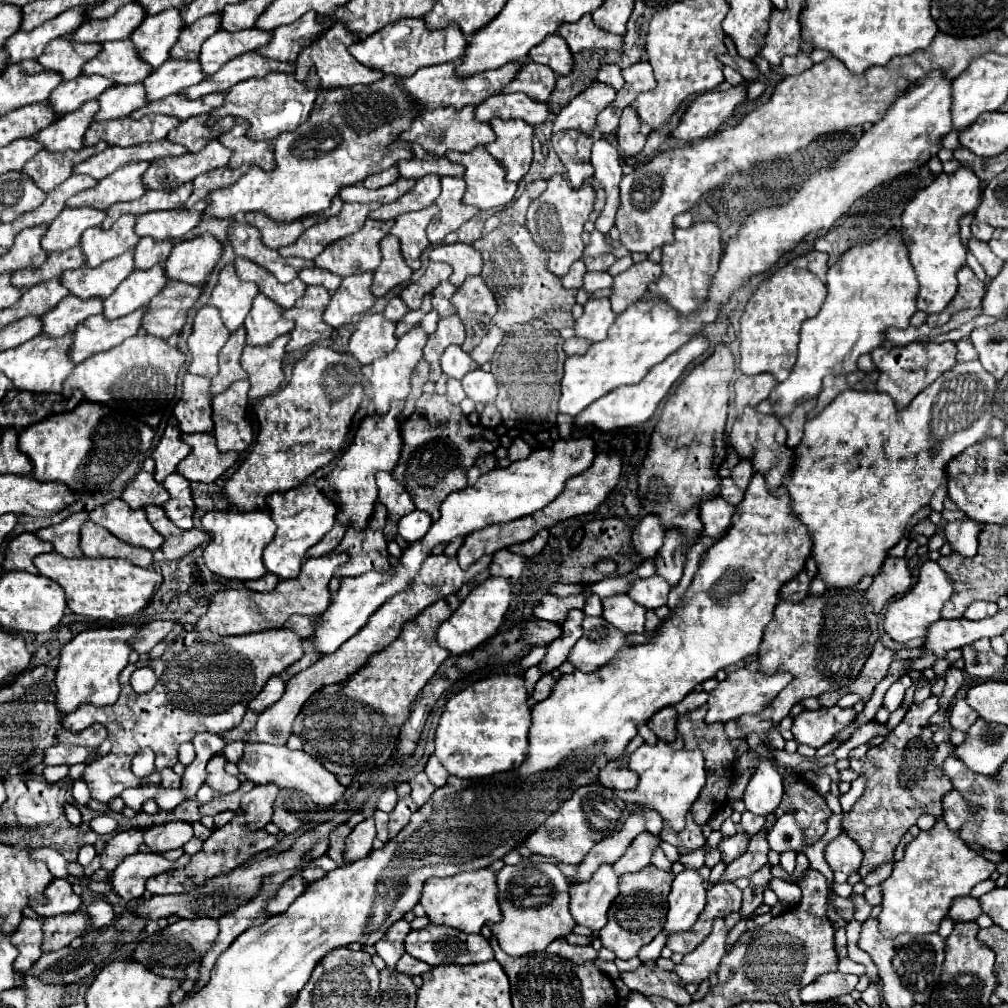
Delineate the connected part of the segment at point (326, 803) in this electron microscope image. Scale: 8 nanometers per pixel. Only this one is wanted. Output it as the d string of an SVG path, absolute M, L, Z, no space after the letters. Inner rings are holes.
M246 744L244 756L238 762L238 770L252 780L254 784L276 784L278 788L294 788L306 792L312 802L320 810L330 810L336 802L342 800L346 788L338 782L338 778L328 772L318 760L308 756L302 750L290 750L288 746L272 746L272 744Z

